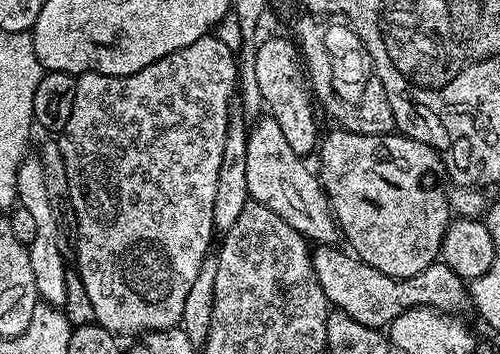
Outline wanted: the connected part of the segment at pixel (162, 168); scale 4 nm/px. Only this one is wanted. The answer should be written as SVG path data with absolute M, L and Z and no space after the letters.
M208 35L181 47L181 51L170 53L157 63L145 67L128 77L110 77L100 73L78 74L75 86L77 99L73 99L73 115L65 123L58 138L61 155L65 155L65 171L69 175L69 205L75 208L75 221L79 224L79 238L75 241L75 253L79 256L77 268L89 291L89 300L93 302L93 311L98 324L116 335L123 333L146 334L152 329L174 329L181 319L181 310L185 308L185 298L201 263L208 257L211 237L215 233L213 223L213 201L217 196L217 173L221 171L221 157L225 152L225 131L233 112L231 96L235 93L235 57L236 54L221 39Z

